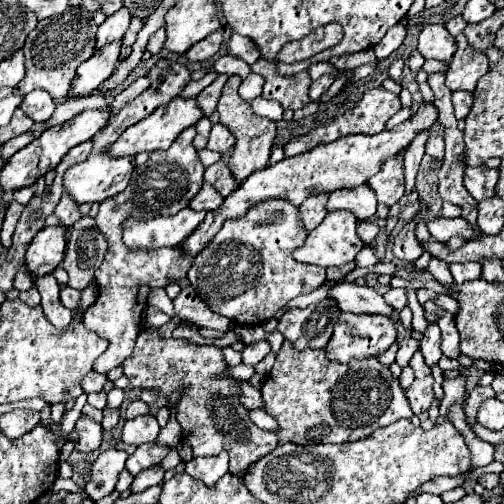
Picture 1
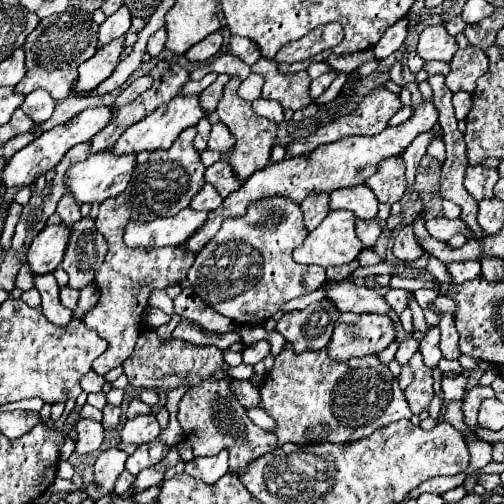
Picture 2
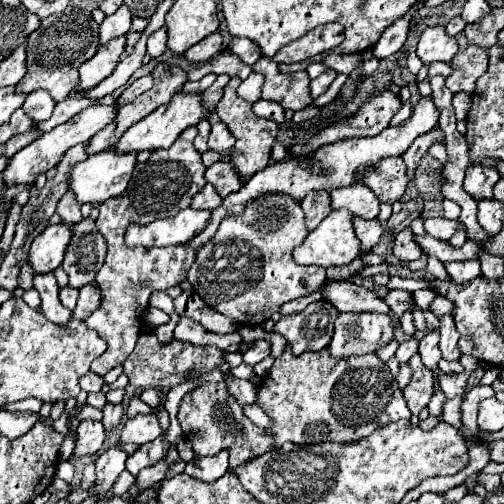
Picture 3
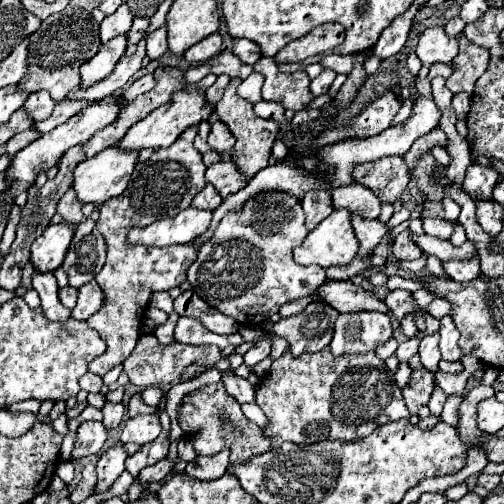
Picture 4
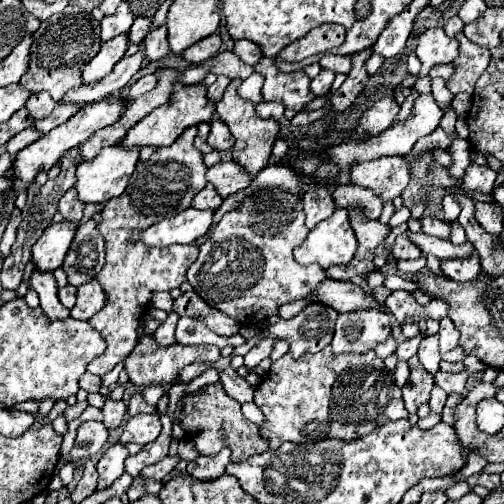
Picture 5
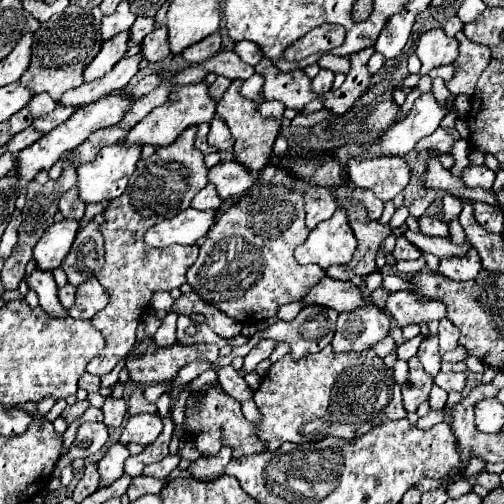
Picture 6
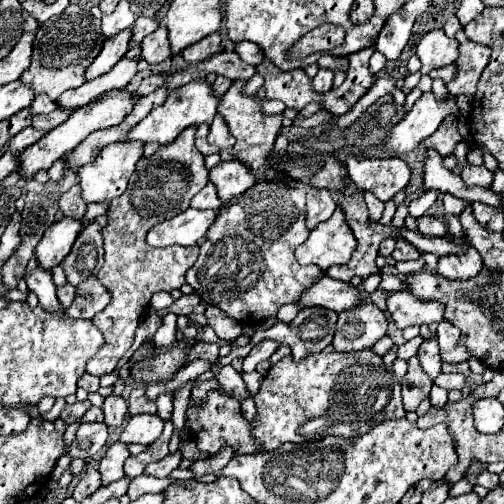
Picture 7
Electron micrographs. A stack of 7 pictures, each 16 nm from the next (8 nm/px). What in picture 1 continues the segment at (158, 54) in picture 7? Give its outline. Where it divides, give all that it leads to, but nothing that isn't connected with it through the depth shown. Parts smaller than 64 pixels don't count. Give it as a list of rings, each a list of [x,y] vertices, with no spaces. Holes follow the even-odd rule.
[[[160,28],[160,30],[156,30],[152,36],[150,36],[150,40],[148,40],[148,52],[152,54],[152,56],[156,56],[156,54],[160,54],[160,50],[164,48],[164,42],[166,42],[166,32],[164,32],[164,28]]]

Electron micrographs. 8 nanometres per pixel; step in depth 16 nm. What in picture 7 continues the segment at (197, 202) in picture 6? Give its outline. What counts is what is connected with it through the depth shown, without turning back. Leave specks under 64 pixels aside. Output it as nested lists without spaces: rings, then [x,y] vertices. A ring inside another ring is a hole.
[[[208,182],[206,188],[200,190],[200,192],[192,198],[192,204],[190,204],[190,206],[192,206],[192,208],[198,208],[198,210],[208,210],[208,208],[218,210],[218,208],[222,206],[222,202],[220,202],[220,198],[216,196],[216,188]]]

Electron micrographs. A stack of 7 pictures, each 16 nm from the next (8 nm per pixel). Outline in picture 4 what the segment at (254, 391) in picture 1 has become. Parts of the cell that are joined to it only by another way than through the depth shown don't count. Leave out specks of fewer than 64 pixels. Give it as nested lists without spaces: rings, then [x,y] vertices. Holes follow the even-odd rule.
[[[228,368],[228,370],[222,372],[222,382],[224,382],[226,392],[228,392],[232,398],[236,398],[240,404],[244,404],[244,402],[254,402],[254,392],[256,392],[254,386],[252,386],[246,378],[238,378],[232,368]]]

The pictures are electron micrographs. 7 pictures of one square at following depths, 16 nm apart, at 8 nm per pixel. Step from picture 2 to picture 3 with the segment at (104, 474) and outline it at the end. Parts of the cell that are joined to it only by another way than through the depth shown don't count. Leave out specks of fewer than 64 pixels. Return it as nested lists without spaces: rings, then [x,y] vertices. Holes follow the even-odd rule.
[[[120,446],[108,448],[106,452],[100,454],[100,458],[96,462],[96,484],[90,490],[92,496],[104,494],[104,492],[108,492],[112,488],[116,478],[124,472],[126,458],[128,458],[128,454]]]

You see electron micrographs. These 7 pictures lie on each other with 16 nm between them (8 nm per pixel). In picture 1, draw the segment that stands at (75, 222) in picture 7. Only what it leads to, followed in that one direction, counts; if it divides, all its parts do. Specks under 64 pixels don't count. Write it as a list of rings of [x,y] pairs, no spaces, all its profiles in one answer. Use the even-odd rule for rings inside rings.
[[[46,226],[36,234],[26,252],[26,264],[32,276],[54,272],[66,250],[66,226]]]

